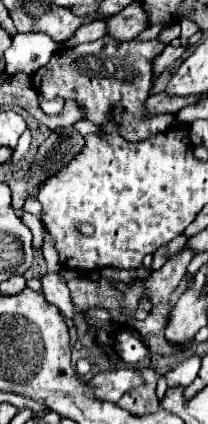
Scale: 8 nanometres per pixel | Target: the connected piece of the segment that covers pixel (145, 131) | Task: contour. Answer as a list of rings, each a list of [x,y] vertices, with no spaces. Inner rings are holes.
[[[103,36],[95,42],[89,44],[79,44],[75,48],[63,48],[61,52],[55,52],[49,60],[49,64],[45,64],[45,68],[39,68],[33,76],[33,88],[39,92],[41,98],[51,100],[53,96],[61,96],[65,100],[77,100],[79,104],[85,106],[85,110],[89,112],[89,116],[103,116],[103,120],[91,120],[95,124],[103,124],[105,118],[111,114],[119,124],[121,124],[121,136],[125,140],[145,140],[147,136],[153,136],[153,132],[165,132],[169,126],[175,124],[175,114],[165,114],[165,116],[145,116],[145,100],[149,98],[149,90],[153,86],[153,74],[151,74],[151,60],[163,50],[165,46],[157,40],[149,40],[149,42],[117,42],[109,36]]]

